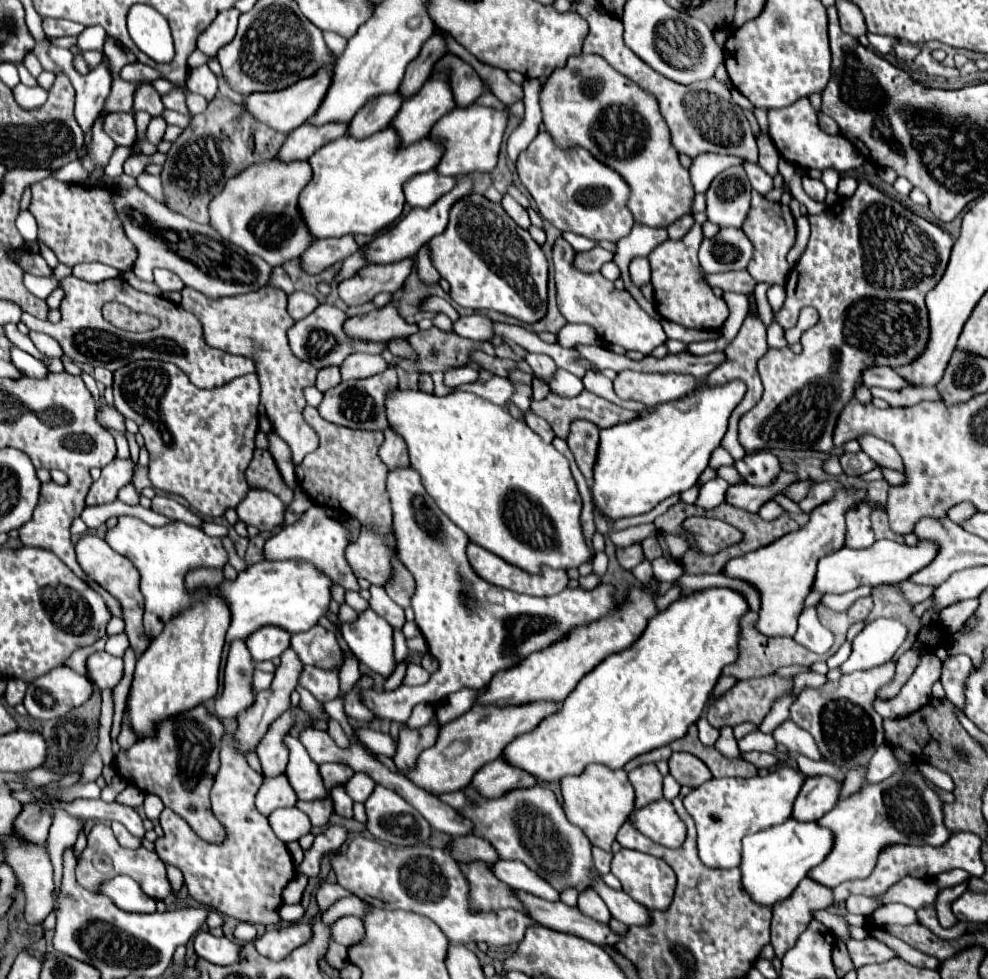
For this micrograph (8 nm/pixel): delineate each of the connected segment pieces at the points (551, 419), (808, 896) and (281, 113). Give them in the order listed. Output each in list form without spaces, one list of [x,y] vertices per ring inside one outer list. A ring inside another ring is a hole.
[[[584,389],[580,395],[576,395],[576,397],[560,397],[560,395],[556,395],[556,393],[548,393],[548,397],[544,397],[542,401],[532,401],[530,411],[532,411],[534,415],[546,419],[546,421],[552,425],[556,437],[560,437],[560,439],[568,439],[570,425],[572,425],[574,421],[578,421],[578,419],[592,421],[598,429],[608,429],[608,427],[614,427],[614,425],[618,425],[618,423],[628,423],[628,421],[640,417],[636,411],[618,407],[618,405],[606,401],[604,397],[598,397],[598,395],[594,395],[594,393],[586,391],[586,389]]]
[[[802,879],[794,889],[790,899],[782,899],[772,905],[772,947],[776,957],[782,955],[798,941],[802,929],[812,921],[814,911],[828,909],[832,905],[832,891],[814,883],[812,879]]]
[[[324,69],[318,71],[316,75],[312,75],[310,79],[302,79],[300,83],[294,83],[292,87],[286,87],[282,91],[274,91],[274,93],[252,93],[244,99],[244,107],[246,111],[258,119],[260,123],[266,123],[266,127],[274,129],[274,131],[282,131],[284,135],[288,135],[290,131],[294,131],[296,127],[300,127],[320,105],[320,101],[324,99],[328,85],[332,79],[332,69]]]

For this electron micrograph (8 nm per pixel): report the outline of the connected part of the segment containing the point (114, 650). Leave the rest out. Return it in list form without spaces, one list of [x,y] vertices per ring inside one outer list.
[[[114,635],[114,637],[110,637],[110,639],[106,641],[106,651],[108,651],[110,655],[122,657],[124,651],[126,651],[126,647],[128,647],[126,635]]]

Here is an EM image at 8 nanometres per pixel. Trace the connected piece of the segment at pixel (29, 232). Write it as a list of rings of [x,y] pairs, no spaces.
[[[24,209],[16,221],[16,227],[20,231],[20,235],[26,241],[36,241],[38,233],[38,225],[34,223],[34,215],[30,215],[30,209]]]

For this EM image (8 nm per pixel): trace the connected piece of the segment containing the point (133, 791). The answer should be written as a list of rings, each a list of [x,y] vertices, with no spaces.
[[[128,783],[128,787],[116,797],[116,801],[120,801],[122,805],[130,805],[130,807],[138,809],[142,805],[142,801],[144,801],[144,793],[138,791],[138,787],[134,787],[132,783]]]

